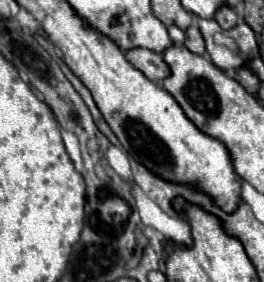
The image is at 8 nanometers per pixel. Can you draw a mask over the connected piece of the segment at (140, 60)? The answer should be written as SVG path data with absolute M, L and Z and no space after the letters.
M131 49L129 53L125 53L125 57L133 67L137 67L141 73L145 73L147 79L155 83L161 83L171 75L169 65L163 61L161 53L153 53L149 49Z

